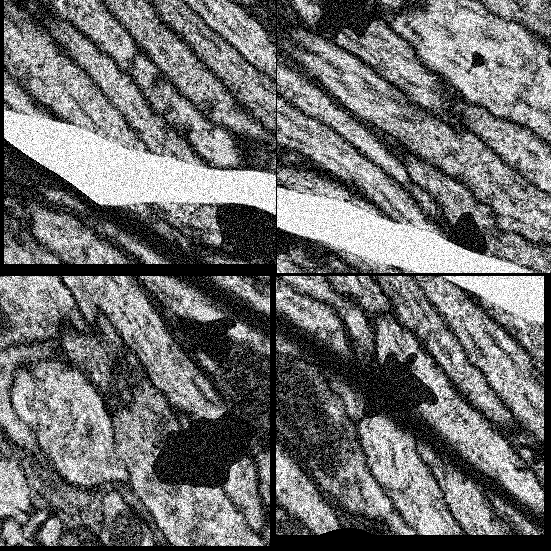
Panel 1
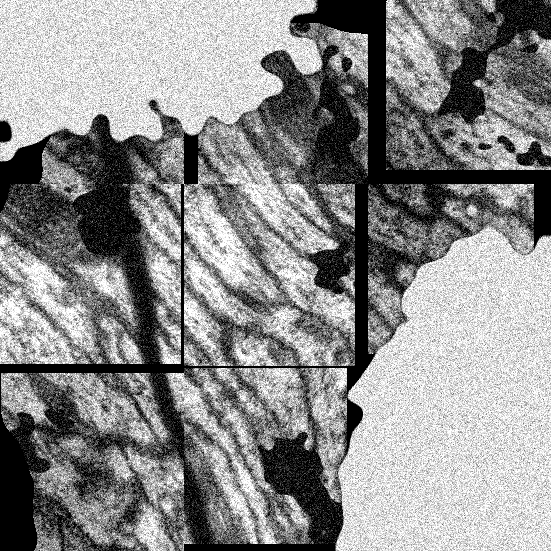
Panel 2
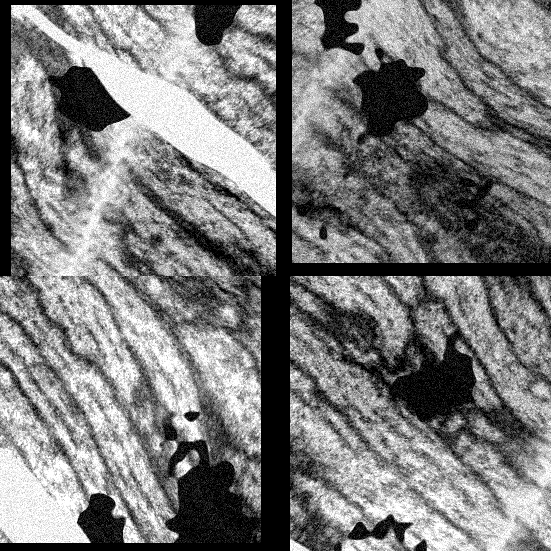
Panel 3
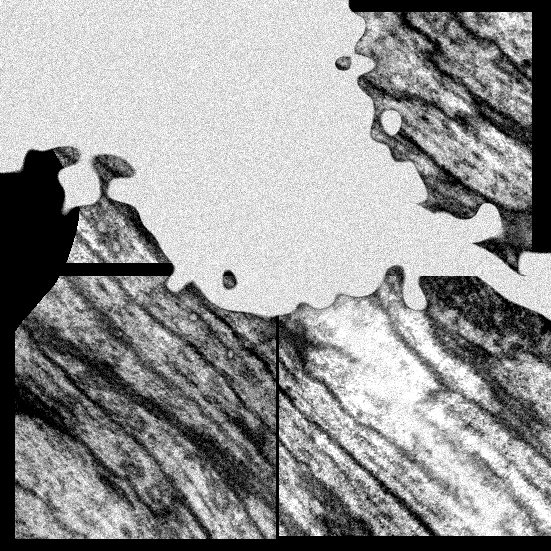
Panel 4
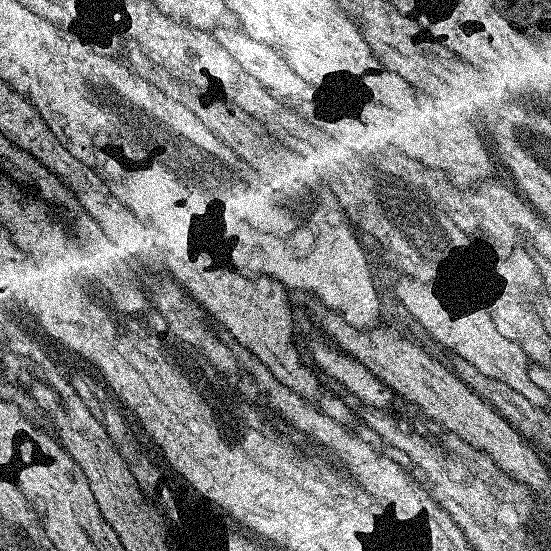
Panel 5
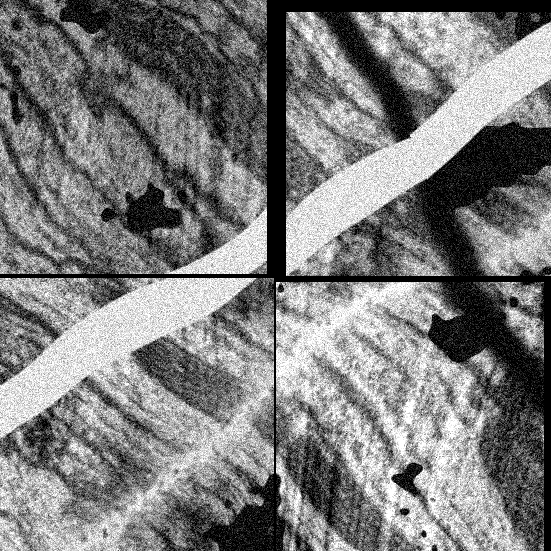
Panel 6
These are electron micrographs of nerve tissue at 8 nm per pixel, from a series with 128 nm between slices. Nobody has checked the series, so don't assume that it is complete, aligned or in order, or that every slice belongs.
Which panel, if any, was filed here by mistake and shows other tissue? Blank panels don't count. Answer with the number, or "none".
none

